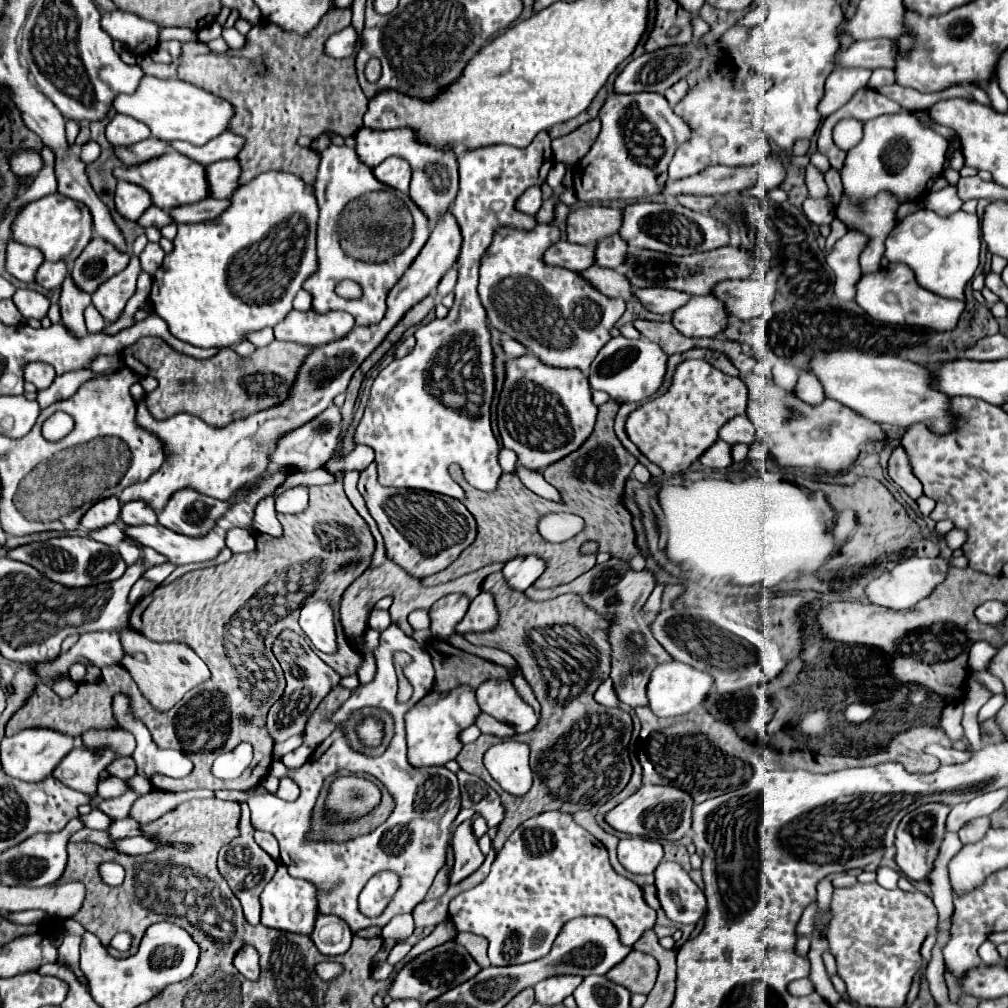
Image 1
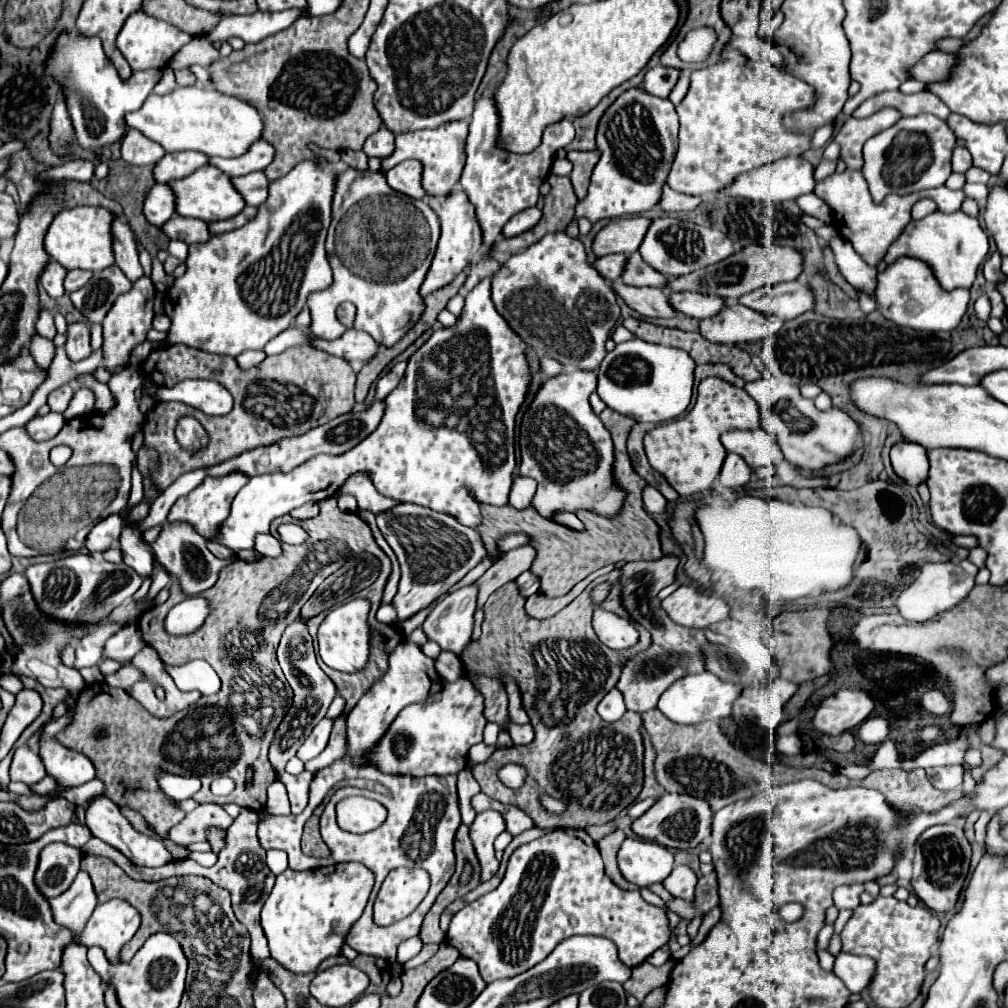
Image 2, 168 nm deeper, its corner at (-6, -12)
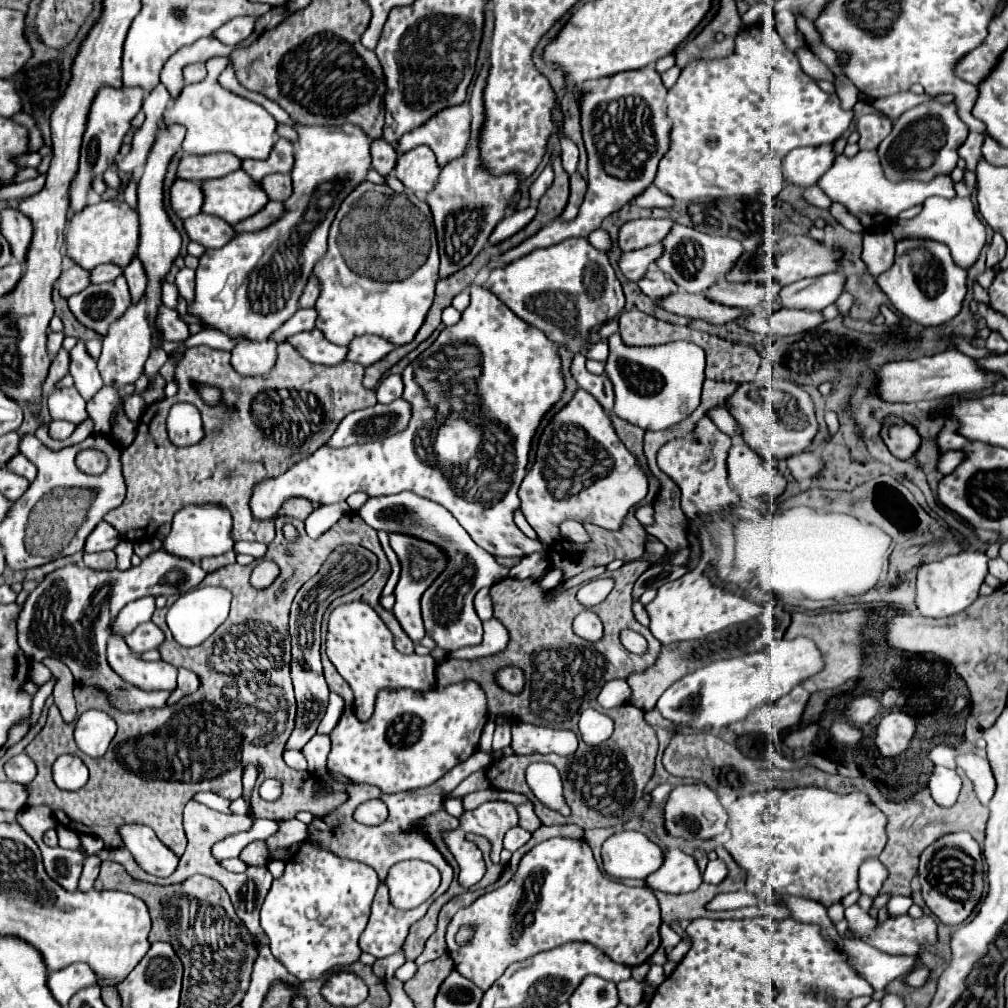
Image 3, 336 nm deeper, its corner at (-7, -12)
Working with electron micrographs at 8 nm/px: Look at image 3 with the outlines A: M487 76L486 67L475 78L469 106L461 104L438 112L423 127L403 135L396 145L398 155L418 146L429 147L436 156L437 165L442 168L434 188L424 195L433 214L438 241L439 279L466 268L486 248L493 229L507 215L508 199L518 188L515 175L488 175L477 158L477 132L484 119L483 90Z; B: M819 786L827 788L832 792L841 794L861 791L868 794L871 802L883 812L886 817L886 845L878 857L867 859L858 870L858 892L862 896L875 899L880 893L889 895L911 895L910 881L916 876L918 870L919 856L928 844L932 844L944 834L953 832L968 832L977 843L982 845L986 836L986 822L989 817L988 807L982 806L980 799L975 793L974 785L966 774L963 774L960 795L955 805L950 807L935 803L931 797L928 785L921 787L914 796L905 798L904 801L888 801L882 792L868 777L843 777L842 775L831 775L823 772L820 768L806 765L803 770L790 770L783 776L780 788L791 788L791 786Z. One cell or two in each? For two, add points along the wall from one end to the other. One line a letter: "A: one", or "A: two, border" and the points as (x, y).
A: two, border (469, 106), (471, 114), (469, 140), (471, 143), (462, 155), (452, 159), (442, 168)
B: two, border (878, 857), (887, 873), (882, 881), (880, 892)

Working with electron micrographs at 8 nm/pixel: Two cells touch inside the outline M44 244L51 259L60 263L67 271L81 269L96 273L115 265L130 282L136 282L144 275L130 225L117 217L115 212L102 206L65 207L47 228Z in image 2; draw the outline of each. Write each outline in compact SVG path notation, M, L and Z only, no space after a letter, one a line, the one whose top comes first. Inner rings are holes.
M102 206L65 207L47 228L44 240L46 252L67 271L81 269L96 273L110 268L115 265L112 229L115 217L115 212Z
M115 217L112 229L115 266L122 270L130 282L136 282L144 275L144 271L138 259L133 230L126 220L119 217Z

